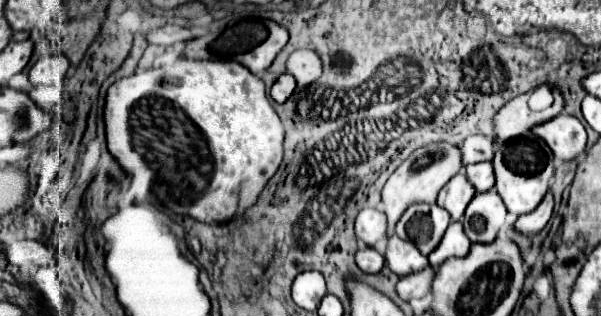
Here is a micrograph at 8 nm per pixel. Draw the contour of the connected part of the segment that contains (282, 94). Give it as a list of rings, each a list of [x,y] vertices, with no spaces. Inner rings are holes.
[[[284,73],[284,75],[280,75],[278,81],[272,85],[270,95],[272,95],[272,99],[274,99],[276,103],[286,103],[286,101],[290,99],[290,95],[294,93],[294,89],[296,89],[296,79],[294,79],[290,73]]]

